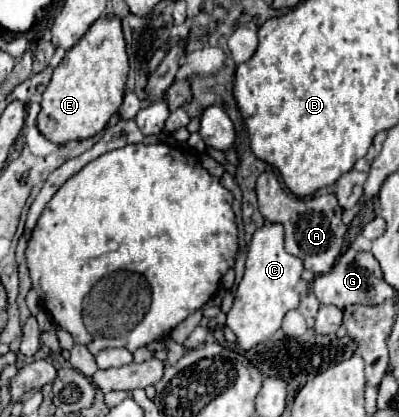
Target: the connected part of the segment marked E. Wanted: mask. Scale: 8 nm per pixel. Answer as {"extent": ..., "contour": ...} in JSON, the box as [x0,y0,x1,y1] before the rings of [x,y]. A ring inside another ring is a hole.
{"extent":[37,17,129,145],"contour":[[[115,17],[97,19],[83,39],[65,53],[53,71],[41,99],[41,113],[37,117],[41,135],[57,145],[65,145],[67,141],[89,139],[99,133],[123,103],[127,73],[129,61],[121,21]]]}

